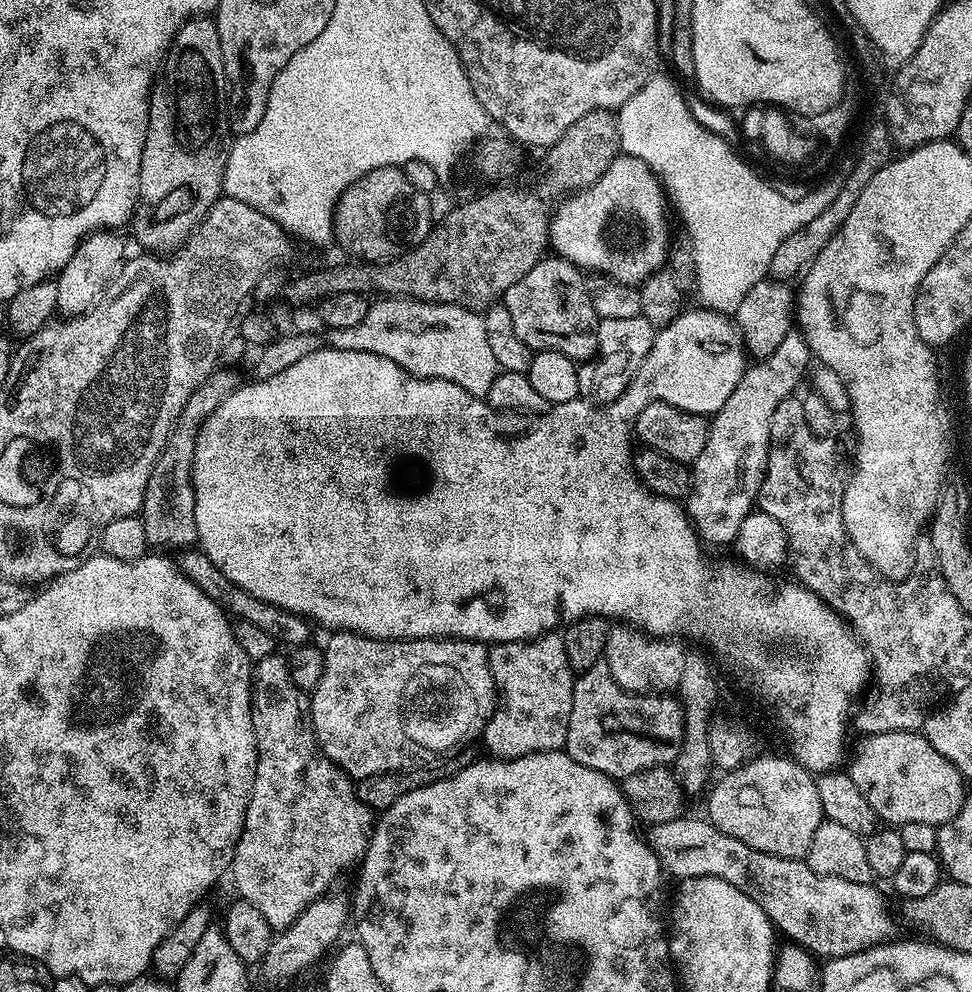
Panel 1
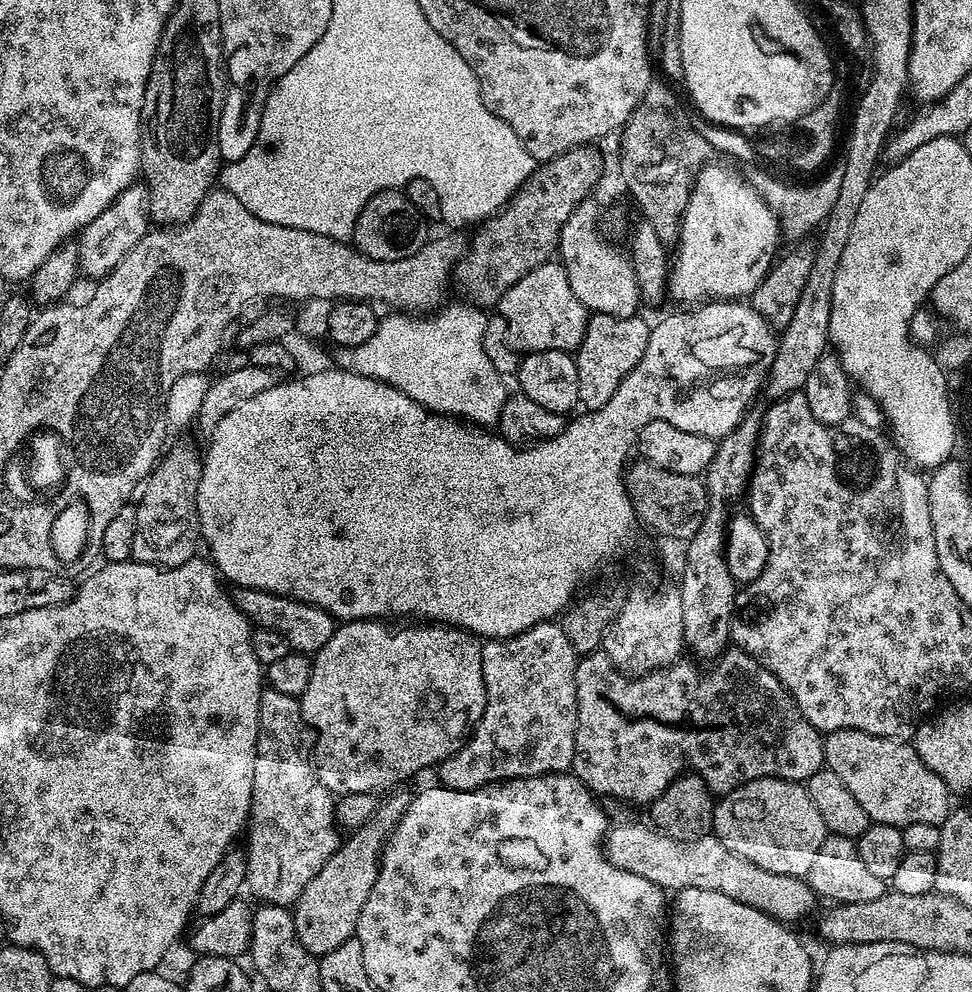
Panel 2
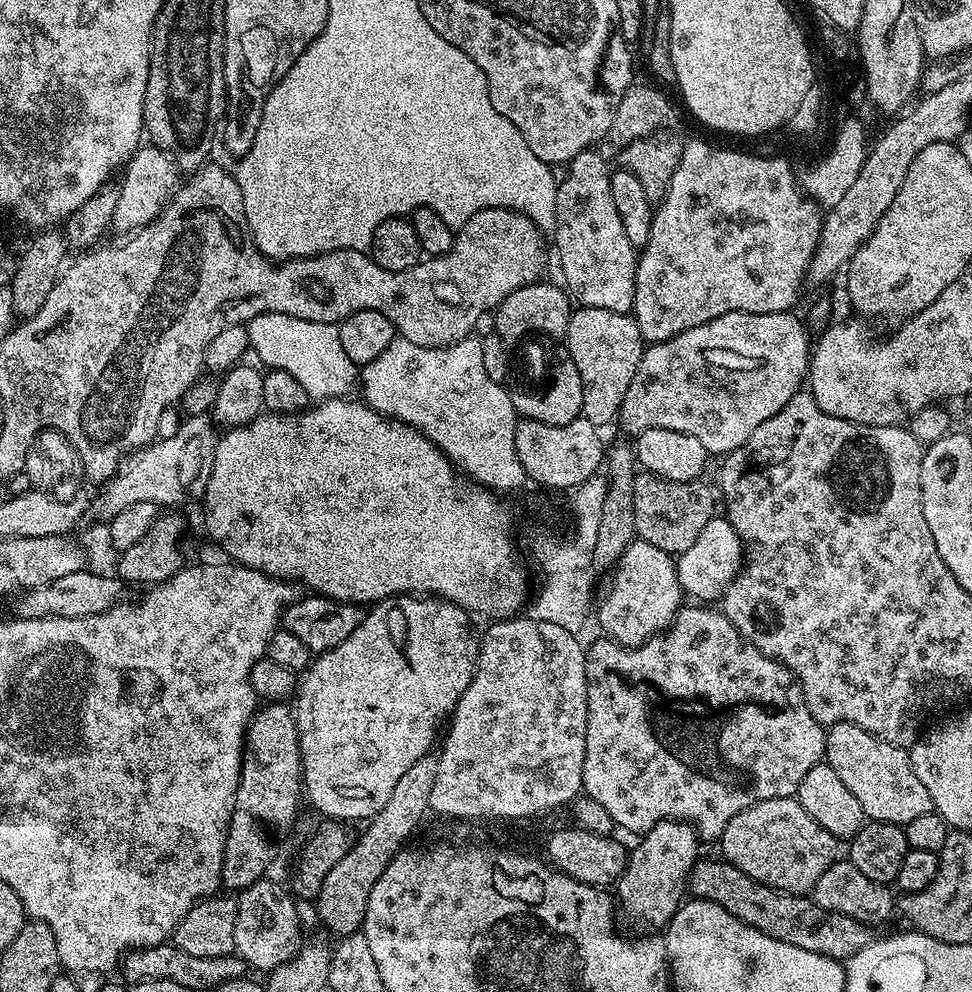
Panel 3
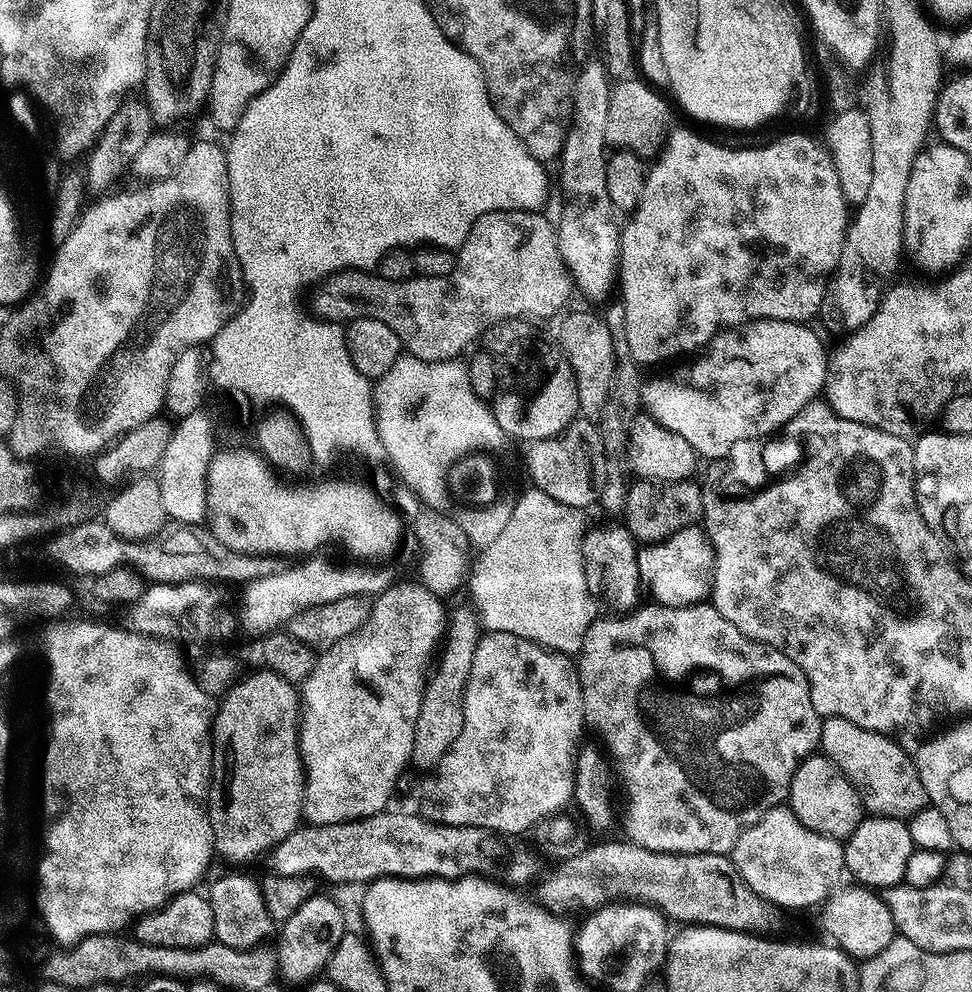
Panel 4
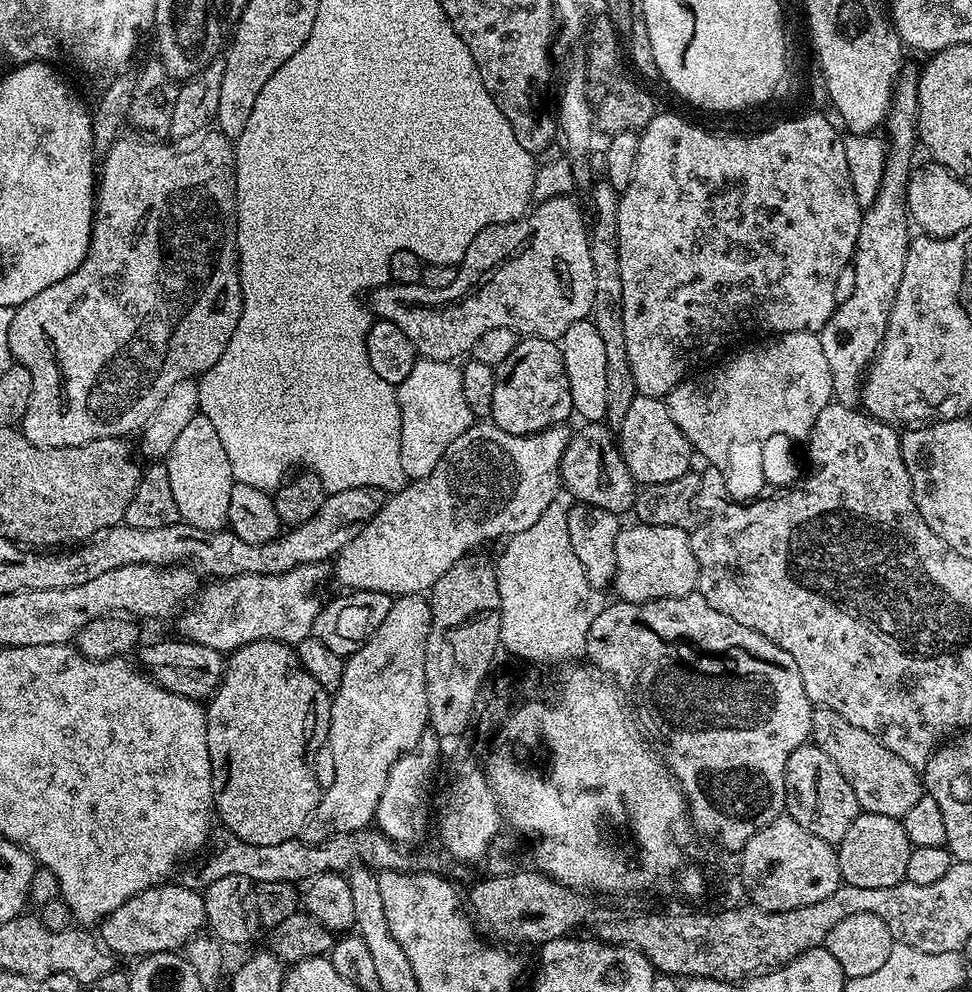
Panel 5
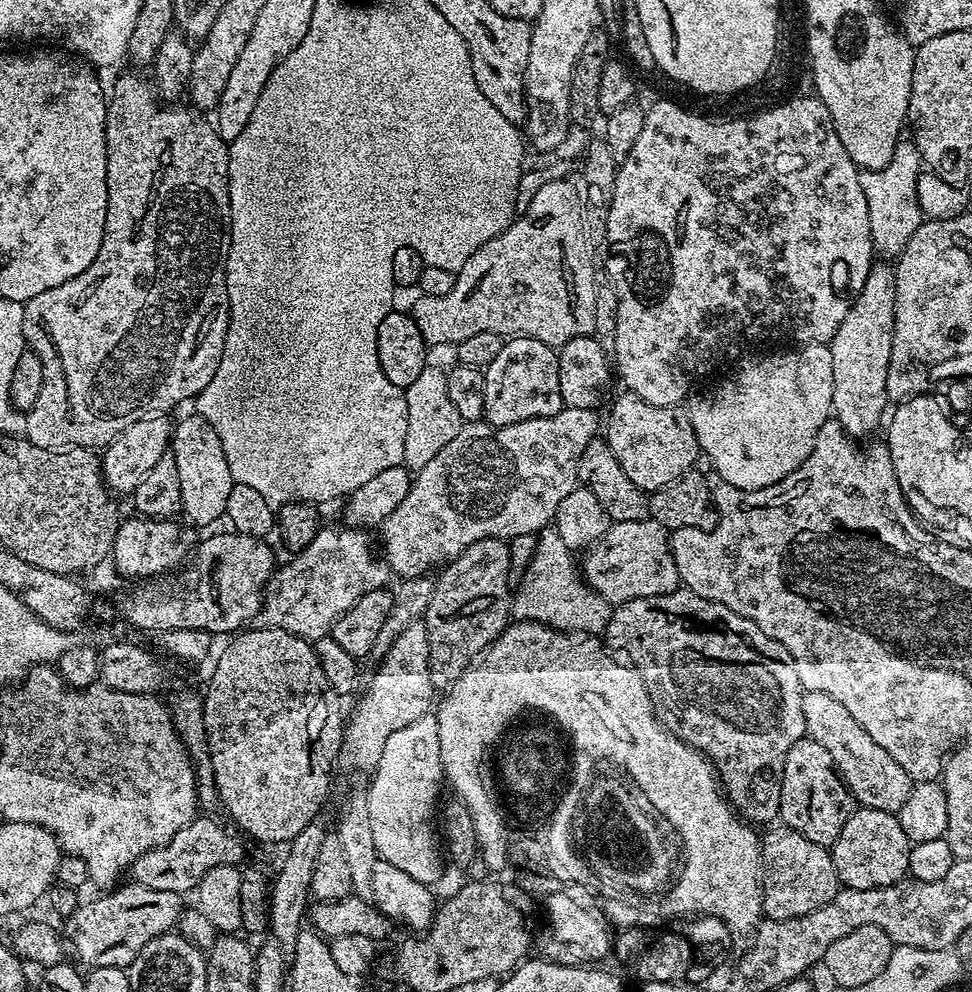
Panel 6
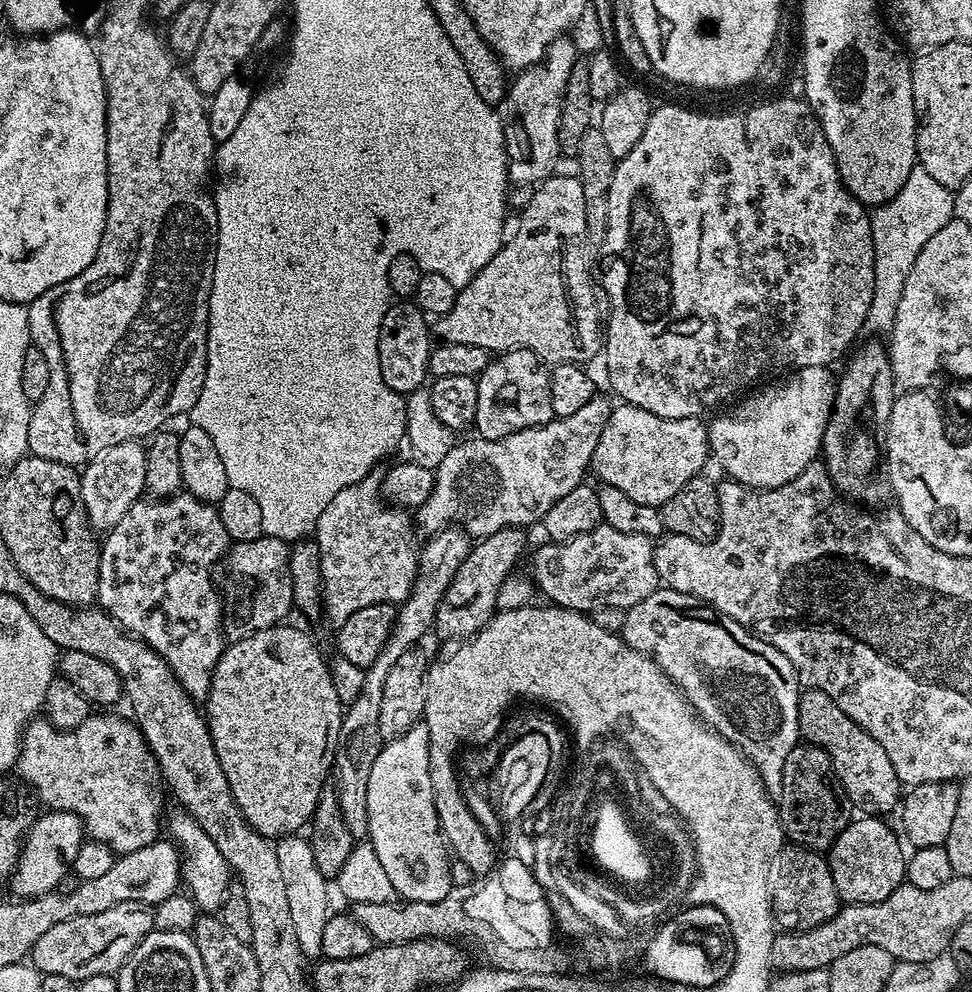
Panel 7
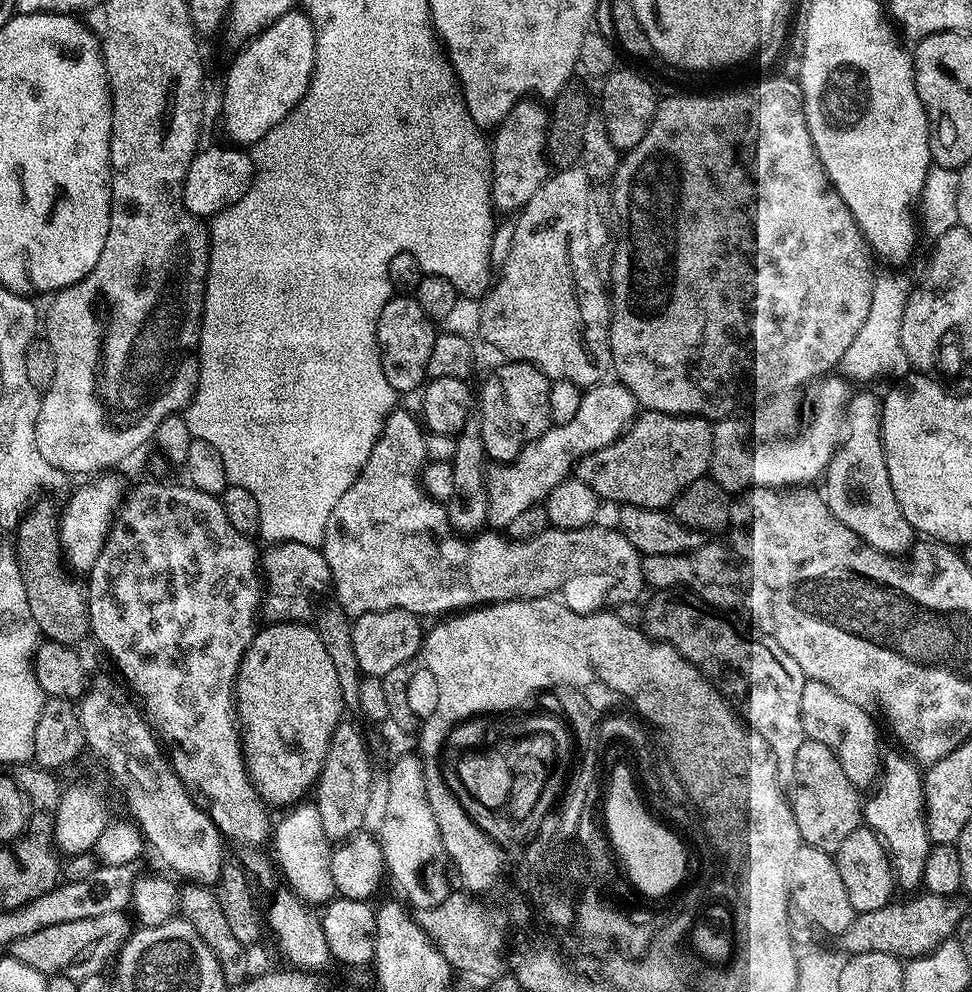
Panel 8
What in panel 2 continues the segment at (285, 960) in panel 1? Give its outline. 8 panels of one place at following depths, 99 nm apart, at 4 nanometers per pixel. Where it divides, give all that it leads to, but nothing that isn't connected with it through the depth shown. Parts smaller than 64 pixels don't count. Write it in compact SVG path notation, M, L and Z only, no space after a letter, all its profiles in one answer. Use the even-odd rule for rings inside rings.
M395 792L379 801L369 820L355 829L349 840L347 837L341 843L339 850L329 858L326 866L322 866L322 870L318 870L318 874L314 874L306 890L302 890L297 898L292 912L296 937L312 956L319 958L330 954L330 950L338 950L342 942L355 937L362 906L366 906L366 898L370 898L370 890L374 890L374 882L380 873L380 854L408 809L409 793Z

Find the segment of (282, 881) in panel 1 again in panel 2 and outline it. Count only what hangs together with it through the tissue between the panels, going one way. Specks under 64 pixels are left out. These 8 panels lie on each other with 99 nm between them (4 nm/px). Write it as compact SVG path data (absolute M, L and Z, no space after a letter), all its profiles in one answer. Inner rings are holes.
M268 686L260 693L260 733L258 734L258 742L256 743L256 757L254 758L254 790L252 791L252 810L250 813L250 823L246 828L246 836L248 832L248 852L246 851L246 859L248 861L248 879L246 881L247 891L253 892L257 896L257 901L266 904L282 904L285 906L295 905L297 898L302 894L302 890L306 890L306 886L314 878L314 874L318 874L318 870L322 870L322 866L326 866L326 862L334 853L336 853L342 843L341 829L336 821L336 803L334 793L322 783L317 769L314 767L313 757L310 755L310 740L304 737L304 728L306 732L306 721L304 711L300 709L299 699L288 690L280 691L273 686Z

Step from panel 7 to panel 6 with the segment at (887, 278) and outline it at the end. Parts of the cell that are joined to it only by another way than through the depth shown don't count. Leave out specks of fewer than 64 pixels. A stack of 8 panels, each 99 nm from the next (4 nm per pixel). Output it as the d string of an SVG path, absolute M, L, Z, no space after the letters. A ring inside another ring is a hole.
M902 138L895 146L895 158L882 171L863 171L860 175L863 194L871 212L870 228L873 247L893 258L902 254L909 240L922 226L923 213L917 200L917 180L922 161L915 141Z

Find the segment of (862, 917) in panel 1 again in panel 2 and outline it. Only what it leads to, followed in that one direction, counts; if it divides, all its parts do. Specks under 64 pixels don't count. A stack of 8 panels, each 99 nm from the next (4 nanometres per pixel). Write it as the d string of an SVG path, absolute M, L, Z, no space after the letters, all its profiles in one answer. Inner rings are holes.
M620 824L617 828L615 825L606 840L608 859L619 868L655 880L665 889L701 888L722 892L781 922L800 920L803 916L810 915L812 907L815 906L816 900L818 901L817 893L807 879L774 874L742 858L714 834L696 836L693 840L675 840L664 833L667 831L652 828L647 828L644 824Z

